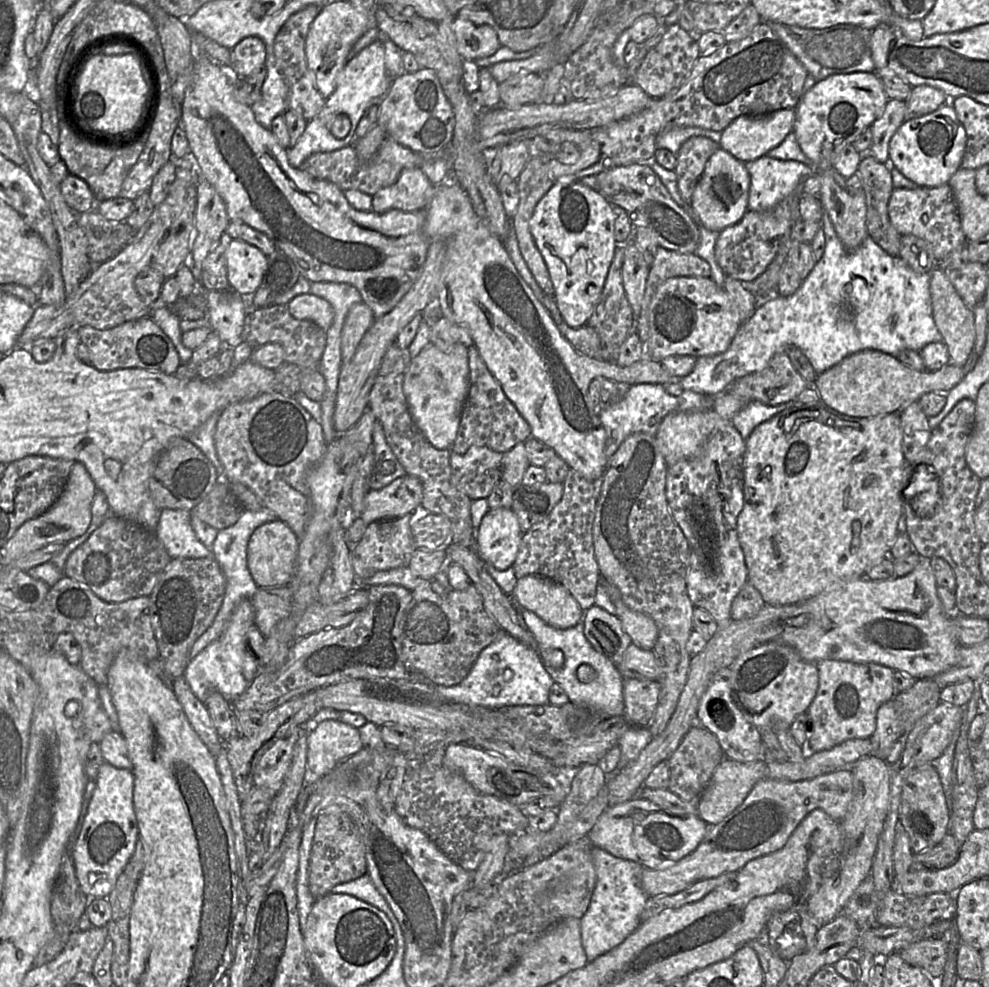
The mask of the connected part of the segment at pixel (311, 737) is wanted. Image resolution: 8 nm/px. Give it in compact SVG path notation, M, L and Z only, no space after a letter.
M326 719L318 723L310 723L307 732L307 745L308 779L315 779L327 774L338 763L364 747L358 729L339 719Z

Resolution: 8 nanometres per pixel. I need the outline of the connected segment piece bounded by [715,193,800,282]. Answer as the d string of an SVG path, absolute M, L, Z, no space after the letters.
M791 193L774 207L764 211L748 209L740 221L720 231L715 244L715 258L726 276L750 282L760 276L776 256L781 238L790 234L800 217L800 197Z

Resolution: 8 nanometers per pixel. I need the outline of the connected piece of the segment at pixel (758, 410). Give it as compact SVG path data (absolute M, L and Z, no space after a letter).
M751 401L734 416L732 422L742 438L746 441L757 426L786 409L800 405L804 404L790 401L777 406L768 406L758 401Z

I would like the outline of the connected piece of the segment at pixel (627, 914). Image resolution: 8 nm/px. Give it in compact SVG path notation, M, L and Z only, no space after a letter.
M593 847L591 856L596 872L594 890L589 906L580 918L581 943L588 963L620 945L640 925L640 915L647 900L647 895L641 887L644 868L642 865L613 856L605 850Z

